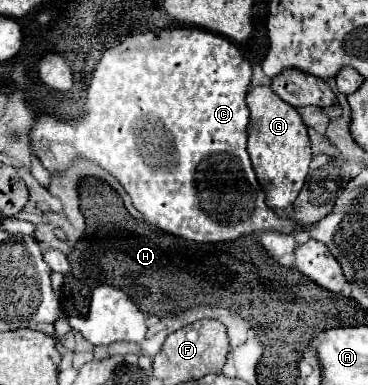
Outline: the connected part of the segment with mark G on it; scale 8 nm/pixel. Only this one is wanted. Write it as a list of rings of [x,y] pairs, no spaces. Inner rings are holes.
[[[255,86],[247,94],[247,106],[251,110],[249,120],[249,144],[247,152],[253,162],[257,180],[267,196],[269,208],[287,208],[303,188],[307,168],[311,162],[311,146],[307,136],[307,126],[303,124],[299,112],[285,104],[269,86]]]

